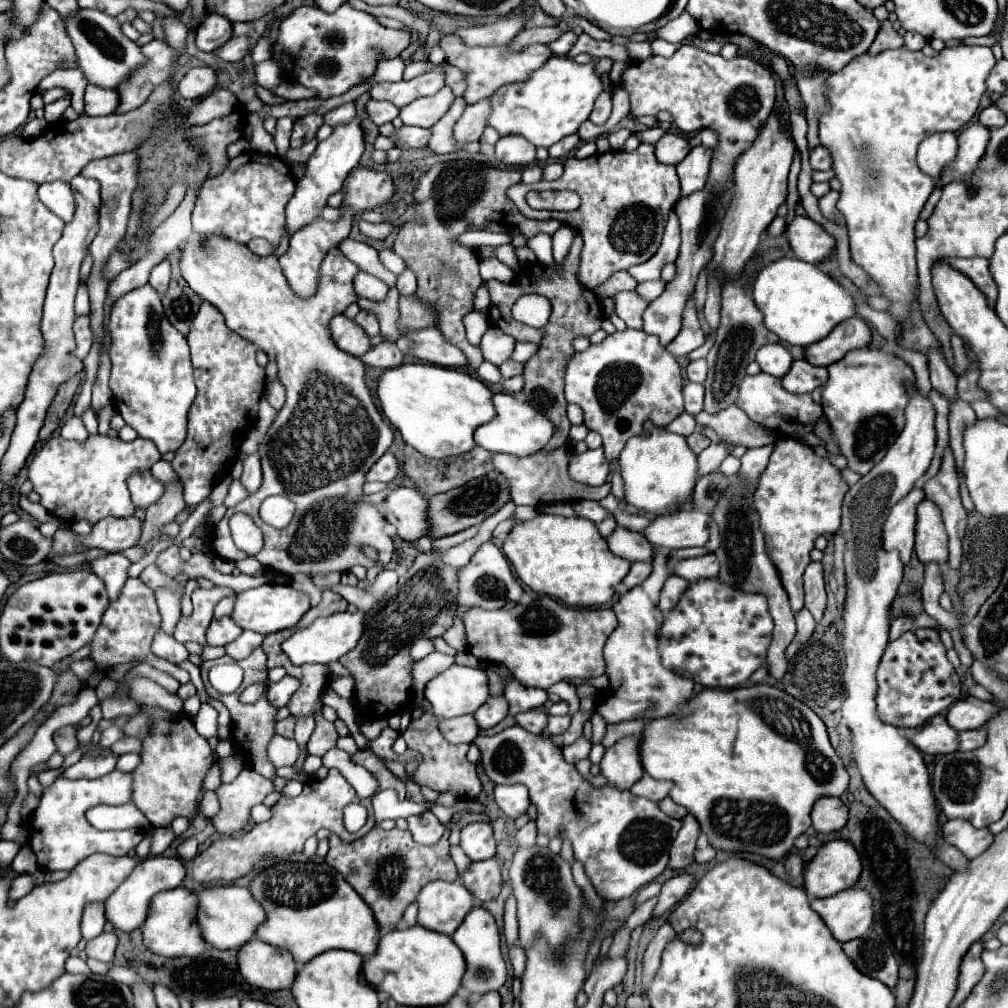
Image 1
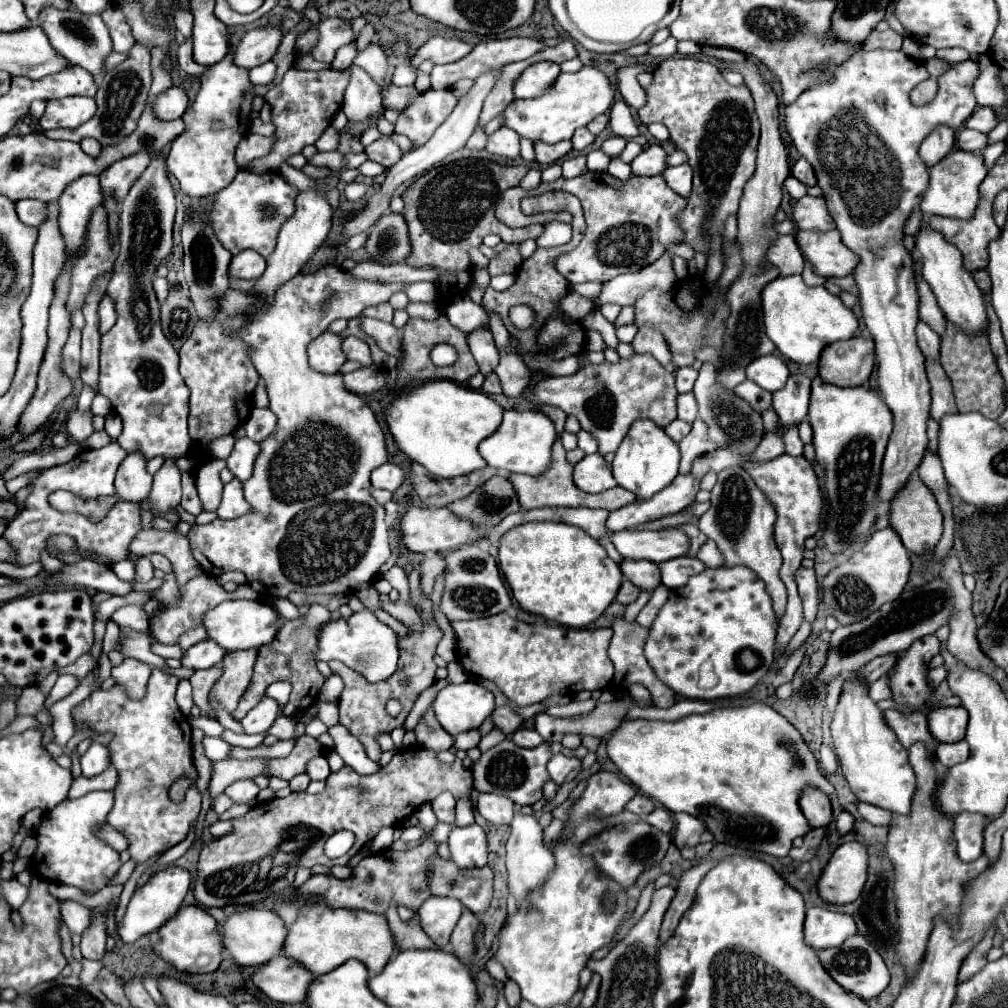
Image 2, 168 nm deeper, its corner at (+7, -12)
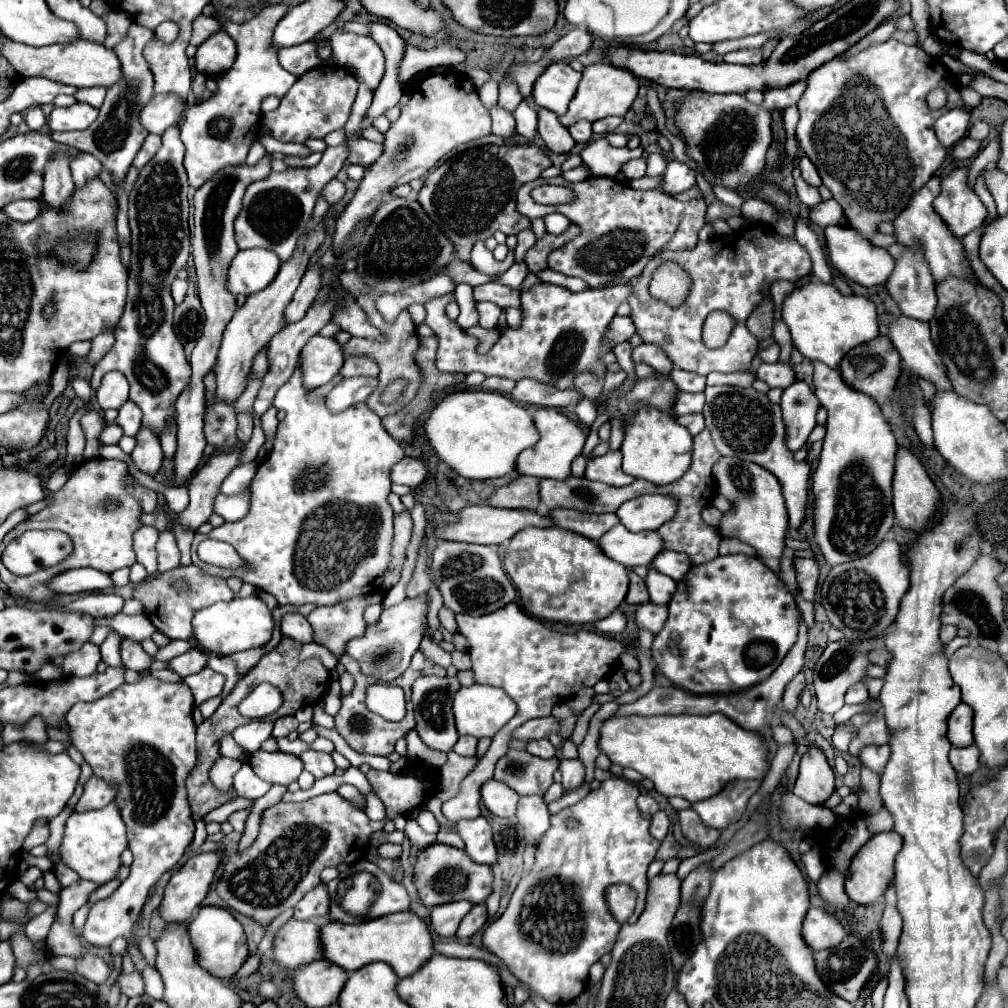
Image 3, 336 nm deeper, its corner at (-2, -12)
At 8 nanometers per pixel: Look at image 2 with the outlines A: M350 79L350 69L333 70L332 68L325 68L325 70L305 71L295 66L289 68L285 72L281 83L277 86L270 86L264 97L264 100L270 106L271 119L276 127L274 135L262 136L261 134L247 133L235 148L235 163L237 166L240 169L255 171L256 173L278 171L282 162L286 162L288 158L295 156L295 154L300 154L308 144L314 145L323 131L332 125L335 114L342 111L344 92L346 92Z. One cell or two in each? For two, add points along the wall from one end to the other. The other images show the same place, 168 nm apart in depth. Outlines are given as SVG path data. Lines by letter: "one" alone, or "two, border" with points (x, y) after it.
A: two, border (274, 134), (273, 149), (261, 158), (256, 158), (246, 169)

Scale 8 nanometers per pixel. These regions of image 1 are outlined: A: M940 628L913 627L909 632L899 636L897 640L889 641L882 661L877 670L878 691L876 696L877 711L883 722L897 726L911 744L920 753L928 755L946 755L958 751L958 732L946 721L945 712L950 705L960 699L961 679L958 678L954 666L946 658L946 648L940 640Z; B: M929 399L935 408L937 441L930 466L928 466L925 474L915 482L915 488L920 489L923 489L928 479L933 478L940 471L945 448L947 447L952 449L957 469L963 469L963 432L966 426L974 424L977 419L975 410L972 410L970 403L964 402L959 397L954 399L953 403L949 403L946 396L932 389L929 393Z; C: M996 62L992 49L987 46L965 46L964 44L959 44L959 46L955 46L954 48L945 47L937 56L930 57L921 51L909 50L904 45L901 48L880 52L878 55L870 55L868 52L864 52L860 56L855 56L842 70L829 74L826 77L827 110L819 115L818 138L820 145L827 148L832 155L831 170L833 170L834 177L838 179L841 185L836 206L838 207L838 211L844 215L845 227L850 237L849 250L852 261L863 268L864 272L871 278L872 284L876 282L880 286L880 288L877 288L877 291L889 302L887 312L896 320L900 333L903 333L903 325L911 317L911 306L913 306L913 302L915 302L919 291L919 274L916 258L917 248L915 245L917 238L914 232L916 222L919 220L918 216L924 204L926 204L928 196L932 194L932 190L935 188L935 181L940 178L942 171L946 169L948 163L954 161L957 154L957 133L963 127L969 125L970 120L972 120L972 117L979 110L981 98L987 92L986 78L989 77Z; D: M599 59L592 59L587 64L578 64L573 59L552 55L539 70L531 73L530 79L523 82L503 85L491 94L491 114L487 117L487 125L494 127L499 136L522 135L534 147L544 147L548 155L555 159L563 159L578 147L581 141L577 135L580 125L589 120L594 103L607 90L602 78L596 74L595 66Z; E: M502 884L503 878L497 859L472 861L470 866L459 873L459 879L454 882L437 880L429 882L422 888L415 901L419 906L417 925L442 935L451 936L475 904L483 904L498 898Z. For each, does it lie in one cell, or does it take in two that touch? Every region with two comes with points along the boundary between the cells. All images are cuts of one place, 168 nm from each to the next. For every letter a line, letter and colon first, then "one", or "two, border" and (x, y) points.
A: two, border (944, 713), (932, 715), (916, 727), (901, 729)
B: two, border (950, 403), (947, 413), (949, 446)
C: two, border (956, 133), (951, 130), (937, 131), (928, 135), (917, 147), (916, 163), (934, 181)
D: two, border (576, 133), (569, 133), (546, 148)
E: two, border (458, 880), (470, 892), (476, 903)

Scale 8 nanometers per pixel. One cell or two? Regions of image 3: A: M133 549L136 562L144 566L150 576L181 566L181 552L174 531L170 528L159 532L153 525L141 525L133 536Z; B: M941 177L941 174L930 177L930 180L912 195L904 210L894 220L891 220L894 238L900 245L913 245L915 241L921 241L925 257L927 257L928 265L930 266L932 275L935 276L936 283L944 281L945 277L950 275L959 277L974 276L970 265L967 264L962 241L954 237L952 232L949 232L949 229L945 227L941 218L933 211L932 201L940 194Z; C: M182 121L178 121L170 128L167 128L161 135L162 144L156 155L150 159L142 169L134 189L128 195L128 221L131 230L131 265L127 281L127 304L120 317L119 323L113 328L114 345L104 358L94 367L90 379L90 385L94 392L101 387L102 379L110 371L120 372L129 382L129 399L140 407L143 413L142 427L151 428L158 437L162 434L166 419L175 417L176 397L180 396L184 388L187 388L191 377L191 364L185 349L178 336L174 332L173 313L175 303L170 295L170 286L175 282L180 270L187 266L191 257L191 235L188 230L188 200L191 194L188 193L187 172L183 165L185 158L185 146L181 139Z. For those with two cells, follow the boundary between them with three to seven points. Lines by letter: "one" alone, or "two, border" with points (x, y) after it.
A: two, border (159, 532), (154, 547), (158, 572)
B: one
C: one

